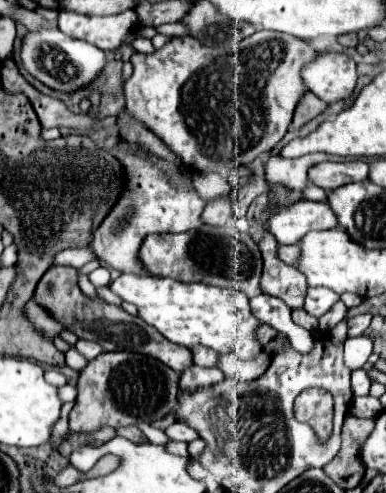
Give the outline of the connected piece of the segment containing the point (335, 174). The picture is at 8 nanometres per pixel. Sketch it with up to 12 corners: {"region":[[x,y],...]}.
{"region":[[320,162],[312,184],[328,190],[368,178],[366,162]]}

